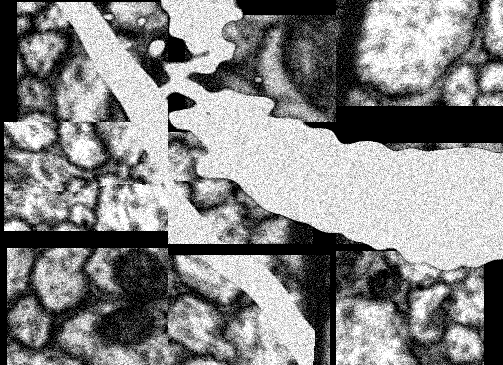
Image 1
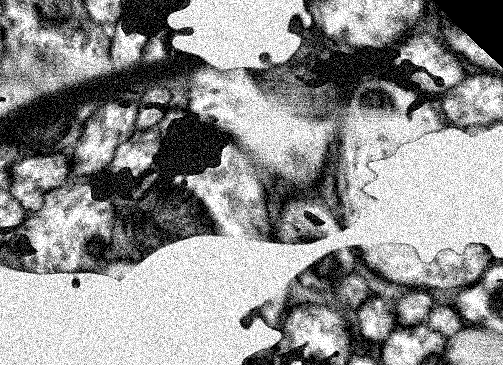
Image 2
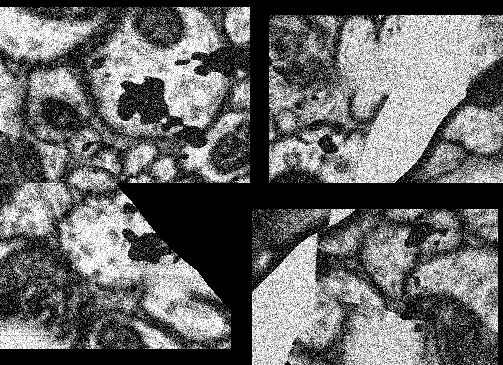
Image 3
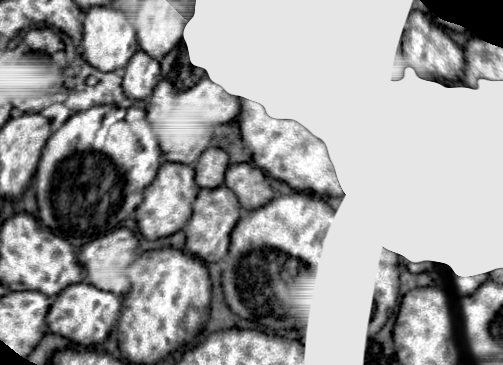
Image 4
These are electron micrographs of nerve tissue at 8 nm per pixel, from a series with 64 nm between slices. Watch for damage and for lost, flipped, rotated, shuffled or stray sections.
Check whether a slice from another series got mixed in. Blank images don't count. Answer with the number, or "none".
none

